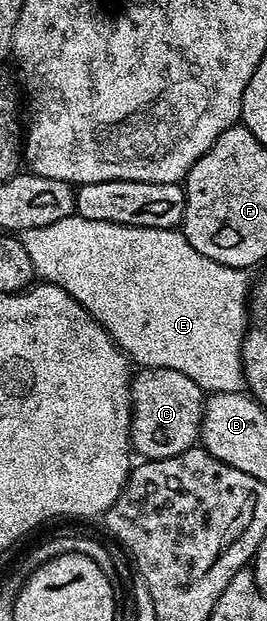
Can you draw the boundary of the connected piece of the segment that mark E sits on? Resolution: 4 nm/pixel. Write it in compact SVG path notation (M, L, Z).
M76 216L64 218L55 224L47 224L43 228L31 228L20 235L21 243L27 248L27 256L31 256L34 275L41 282L50 282L53 286L63 288L74 300L91 315L100 326L111 336L113 343L125 353L130 363L141 368L173 368L175 372L183 372L183 376L191 376L199 388L209 394L219 392L235 392L245 386L245 369L241 363L241 345L249 326L249 311L247 303L251 293L251 276L249 270L236 270L230 266L219 264L203 252L195 249L185 239L180 229L164 230L163 228L147 228L146 226L124 226L99 220L83 220Z

